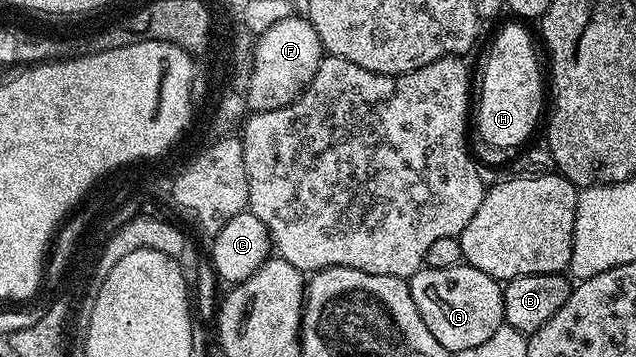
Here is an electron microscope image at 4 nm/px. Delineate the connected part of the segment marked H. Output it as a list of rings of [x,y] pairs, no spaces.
[[[524,24],[505,25],[493,37],[489,45],[489,54],[485,57],[485,66],[481,69],[481,98],[475,101],[475,125],[477,133],[489,145],[497,149],[513,149],[524,146],[529,136],[537,129],[537,124],[542,124],[541,108],[547,105],[547,81],[541,78],[543,61],[537,58],[537,49],[533,46],[533,37],[524,29]]]

